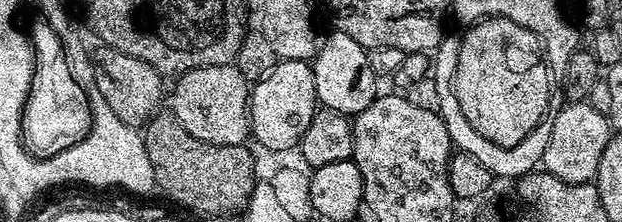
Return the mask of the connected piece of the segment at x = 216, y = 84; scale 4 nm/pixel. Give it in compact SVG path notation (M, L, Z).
M236 64L195 68L180 75L174 82L177 83L173 86L171 113L184 130L195 136L195 140L220 146L240 146L250 137L251 84L243 76L243 72L239 72Z

